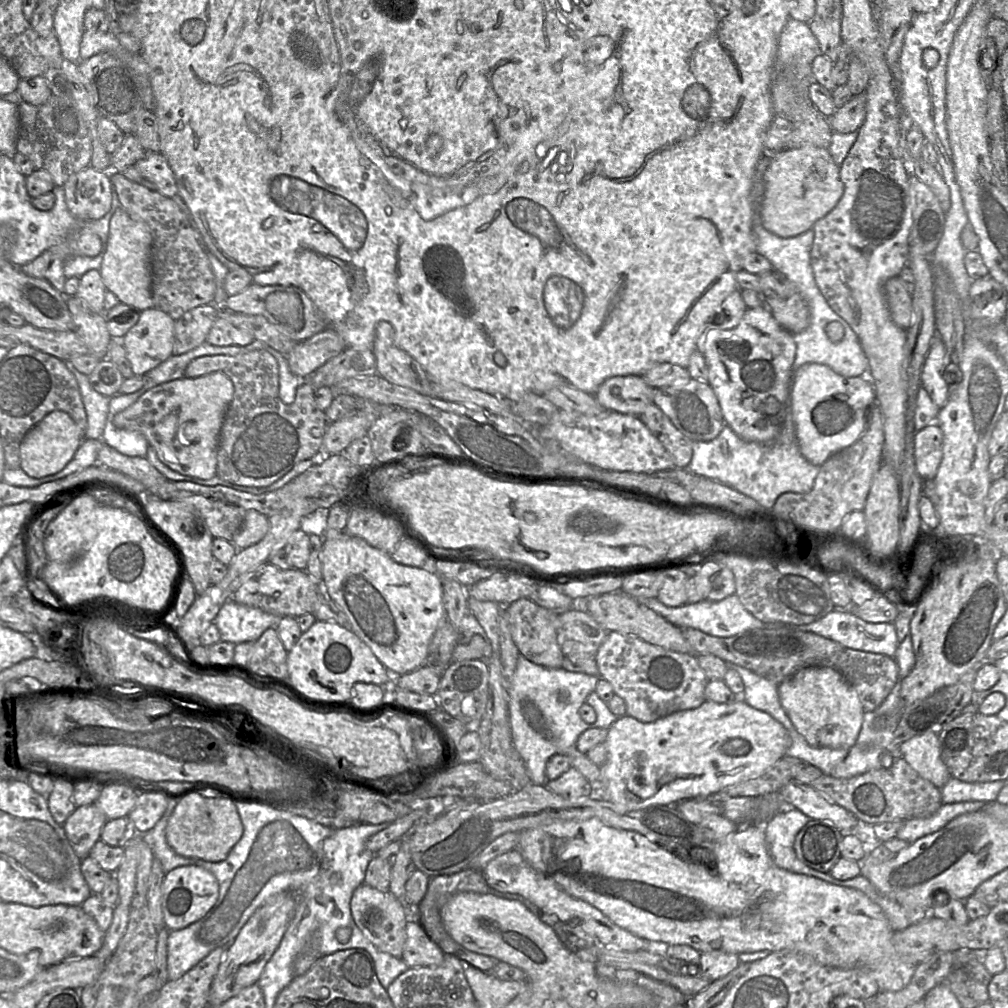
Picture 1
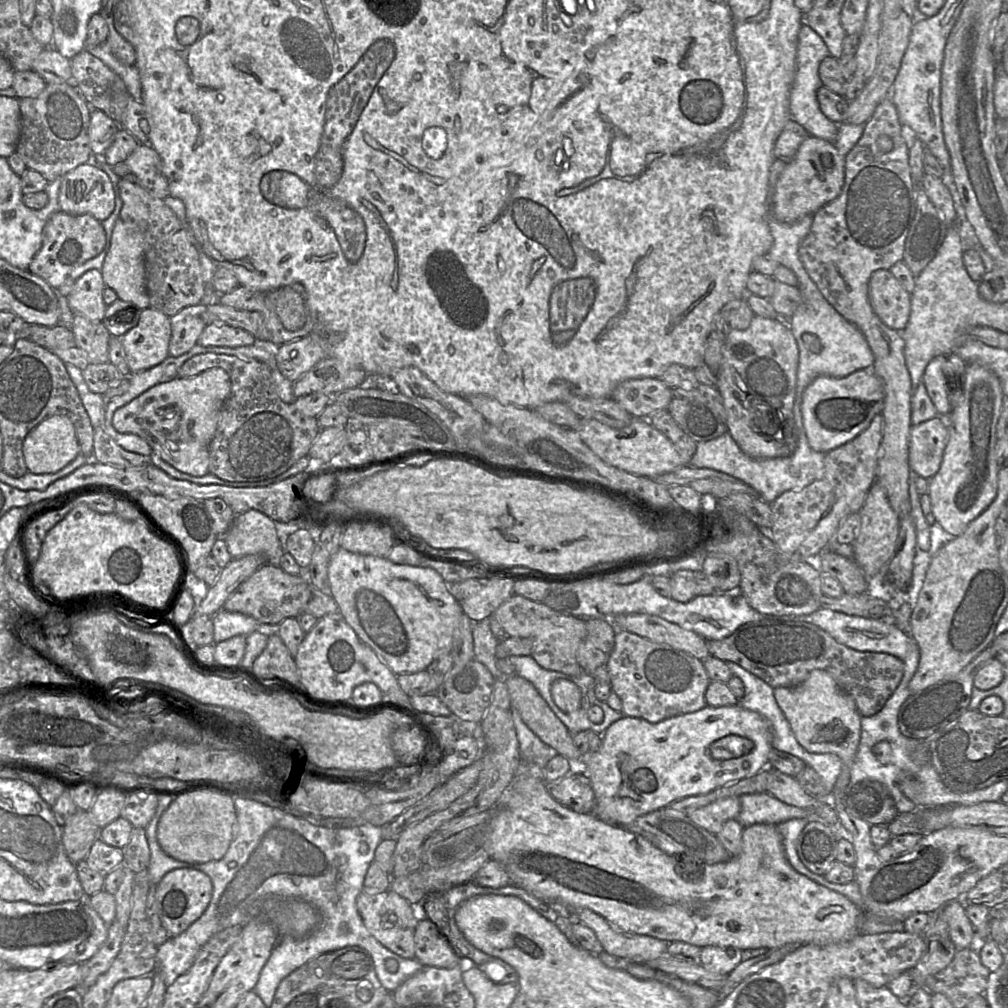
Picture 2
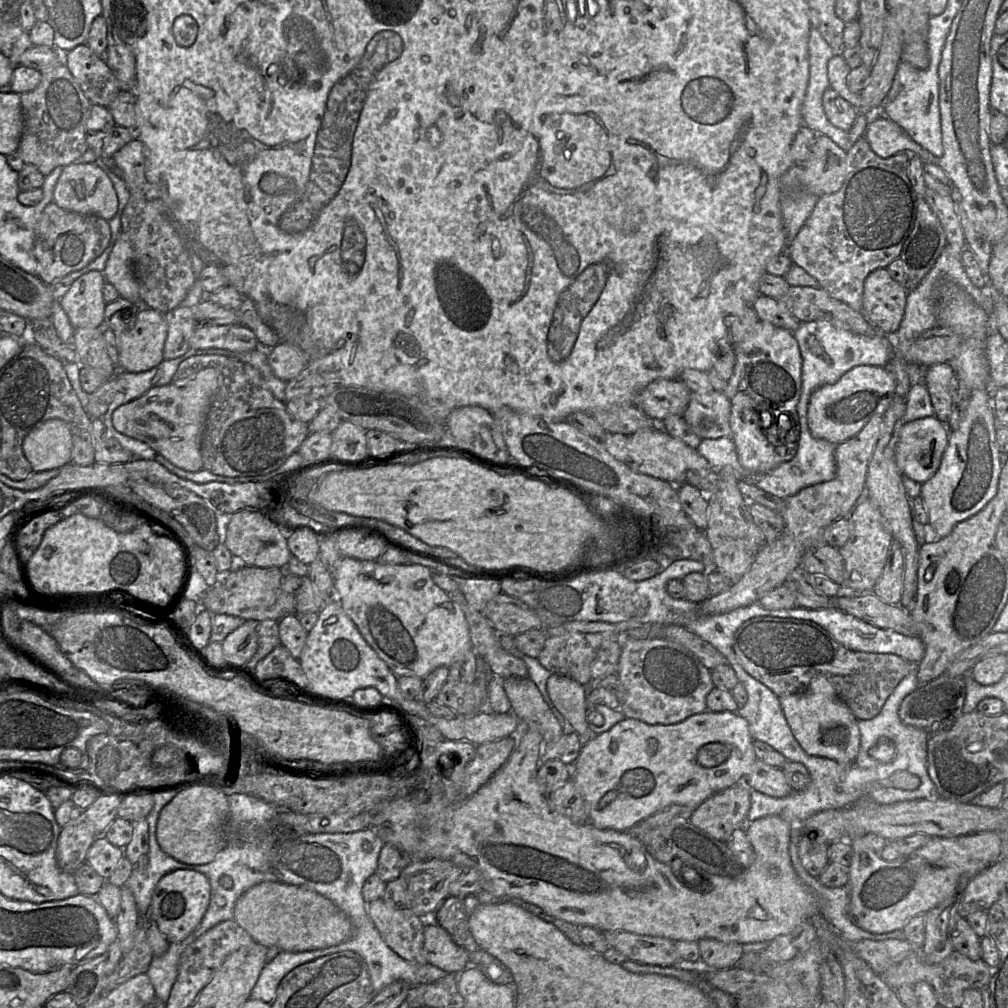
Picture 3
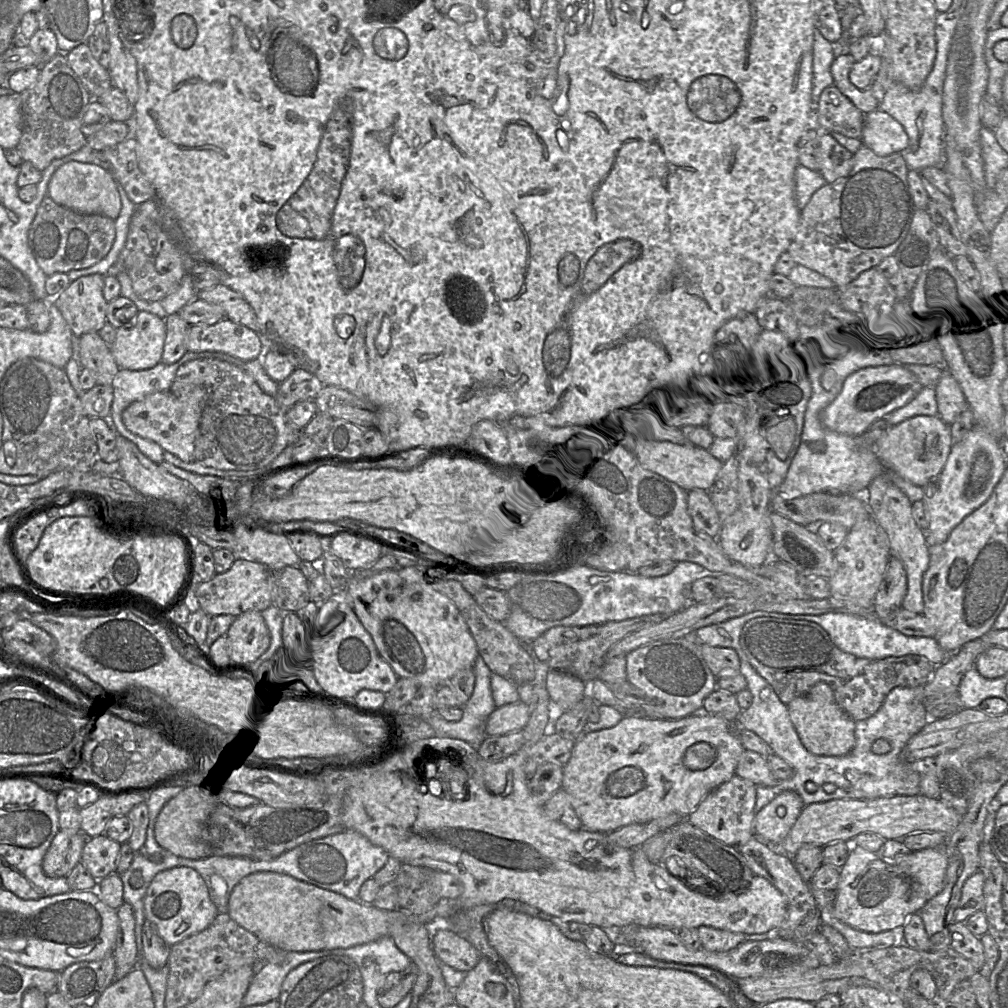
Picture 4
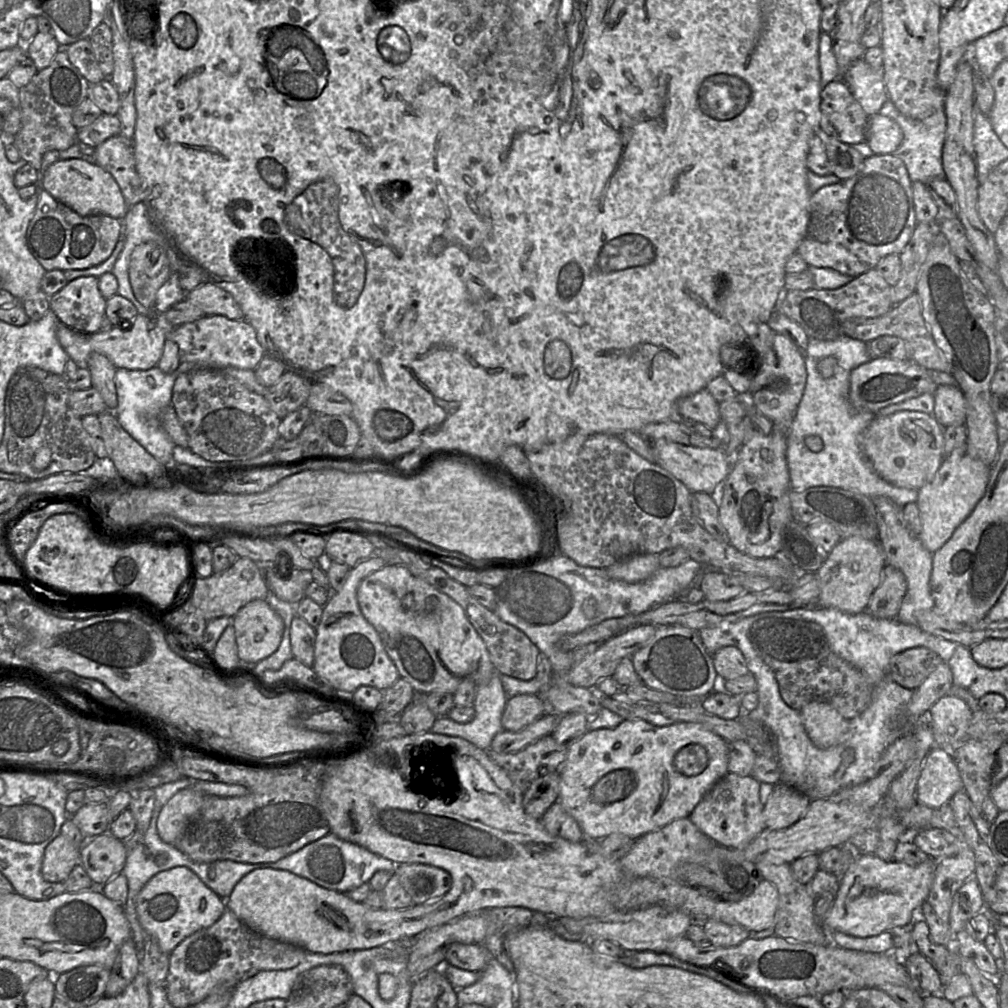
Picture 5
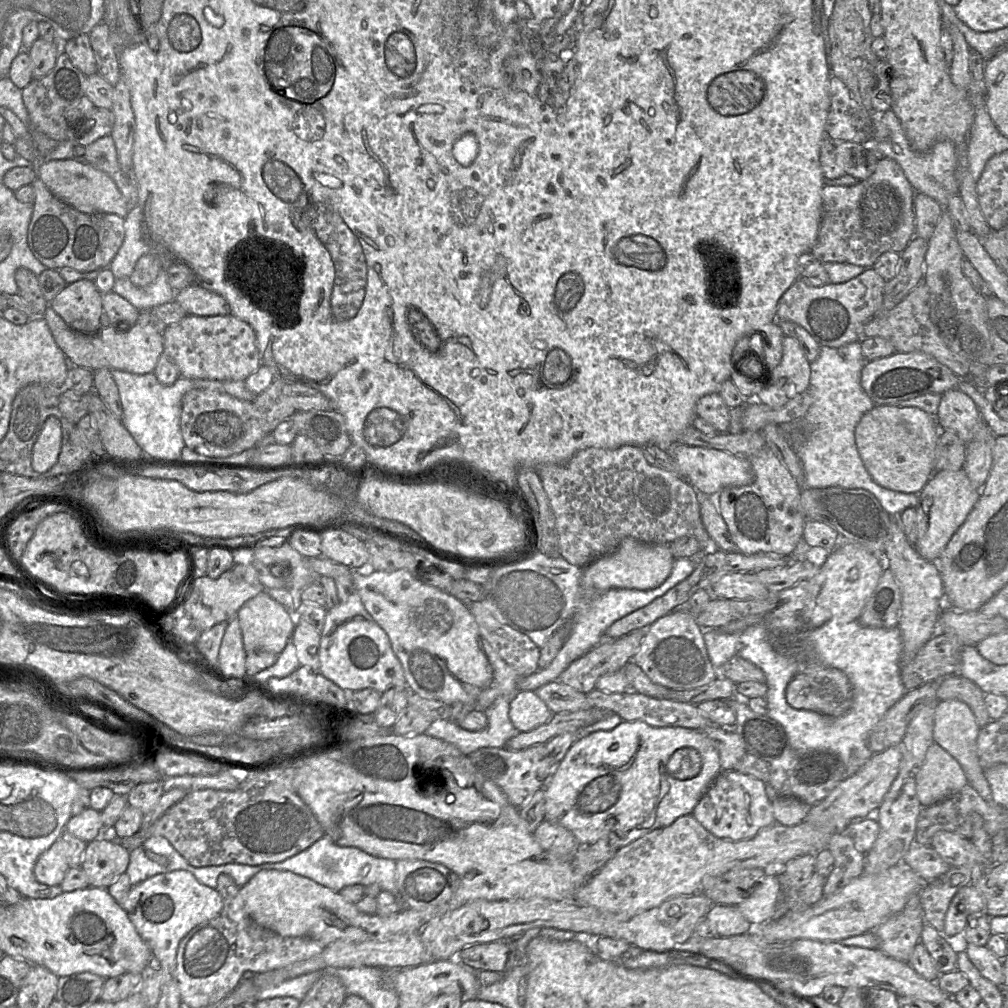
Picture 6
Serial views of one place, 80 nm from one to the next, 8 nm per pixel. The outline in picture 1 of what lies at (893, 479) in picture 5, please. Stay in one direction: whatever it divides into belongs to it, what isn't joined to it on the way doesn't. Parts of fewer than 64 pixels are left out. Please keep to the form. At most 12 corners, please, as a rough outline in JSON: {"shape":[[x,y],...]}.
{"shape":[[937,419],[915,434],[916,469],[935,478],[943,458]]}

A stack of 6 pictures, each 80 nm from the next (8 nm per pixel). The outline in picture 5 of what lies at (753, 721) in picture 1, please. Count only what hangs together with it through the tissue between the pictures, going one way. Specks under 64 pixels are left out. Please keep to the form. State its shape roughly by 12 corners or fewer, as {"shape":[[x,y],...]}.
{"shape":[[701,724],[587,731],[557,801],[584,837],[689,817],[729,772]]}

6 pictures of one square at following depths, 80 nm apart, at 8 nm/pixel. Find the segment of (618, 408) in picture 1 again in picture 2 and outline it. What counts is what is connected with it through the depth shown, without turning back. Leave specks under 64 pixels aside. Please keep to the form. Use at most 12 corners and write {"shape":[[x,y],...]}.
{"shape":[[659,378],[619,383],[610,398],[635,418],[667,410],[672,388]]}

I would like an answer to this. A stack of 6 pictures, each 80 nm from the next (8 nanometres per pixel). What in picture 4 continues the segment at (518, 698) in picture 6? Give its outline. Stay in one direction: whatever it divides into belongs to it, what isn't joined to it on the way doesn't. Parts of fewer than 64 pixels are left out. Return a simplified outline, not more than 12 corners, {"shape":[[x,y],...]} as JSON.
{"shape":[[521,701],[496,708],[486,735],[522,730],[531,707]]}

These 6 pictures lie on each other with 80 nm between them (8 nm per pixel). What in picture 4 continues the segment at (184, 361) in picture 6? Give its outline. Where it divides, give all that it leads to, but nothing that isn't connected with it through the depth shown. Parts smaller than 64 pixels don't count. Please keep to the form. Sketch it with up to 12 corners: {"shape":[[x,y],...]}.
{"shape":[[224,318],[190,325],[186,350],[262,357],[263,338]]}

